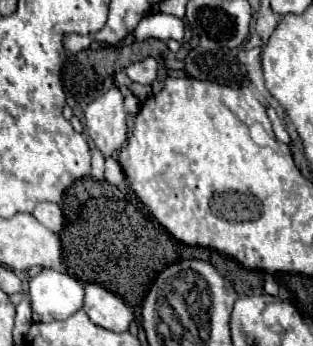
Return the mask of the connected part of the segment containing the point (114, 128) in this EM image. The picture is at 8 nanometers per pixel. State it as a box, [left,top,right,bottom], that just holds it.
[84,87,128,159]

